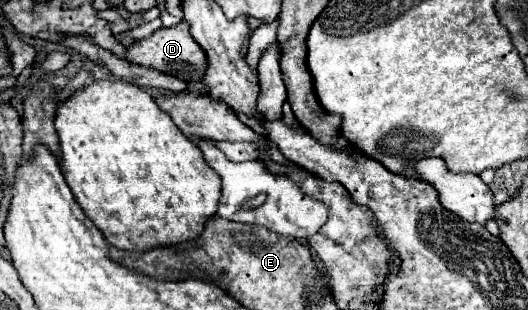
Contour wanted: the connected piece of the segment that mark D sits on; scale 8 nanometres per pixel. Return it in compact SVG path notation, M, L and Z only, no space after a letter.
M180 22L178 26L172 28L160 28L158 32L154 32L150 38L146 40L136 40L130 48L128 48L128 60L146 68L154 68L160 70L164 74L172 74L178 76L184 82L200 82L206 74L208 68L208 56L204 54L204 50L196 44L196 40L190 36L190 28L188 22Z

